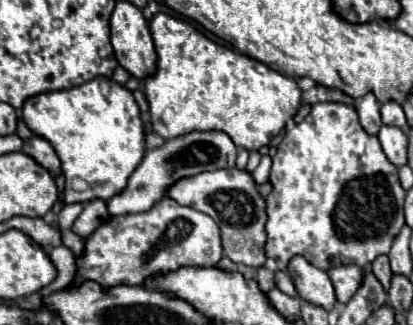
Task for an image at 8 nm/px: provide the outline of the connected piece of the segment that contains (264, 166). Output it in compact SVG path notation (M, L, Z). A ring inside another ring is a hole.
M264 155L264 157L262 157L262 161L260 161L260 165L256 167L256 171L252 173L252 177L254 177L254 183L256 183L256 185L264 185L264 183L268 181L270 163L272 163L272 159L270 159L268 155Z

